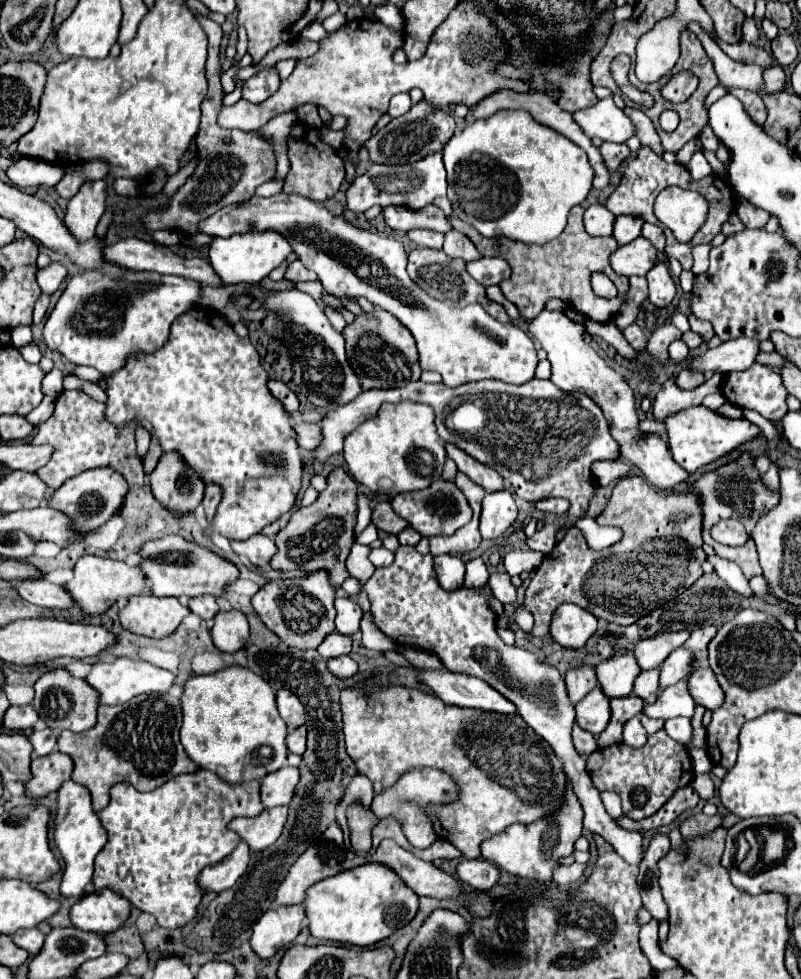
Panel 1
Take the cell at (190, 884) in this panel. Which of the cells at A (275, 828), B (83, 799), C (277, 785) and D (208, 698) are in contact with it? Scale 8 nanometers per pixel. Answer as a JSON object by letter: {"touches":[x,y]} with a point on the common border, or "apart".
{"A":{"touches":[241,816]},"B":{"touches":[102,847]},"C":{"touches":[259,796]},"D":{"touches":[225,779]}}

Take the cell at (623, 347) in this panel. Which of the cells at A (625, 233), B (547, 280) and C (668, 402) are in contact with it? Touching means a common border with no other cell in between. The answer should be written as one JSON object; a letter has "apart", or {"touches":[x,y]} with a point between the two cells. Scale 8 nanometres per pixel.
{"A":"apart","B":{"touches":[600,321]},"C":"apart"}

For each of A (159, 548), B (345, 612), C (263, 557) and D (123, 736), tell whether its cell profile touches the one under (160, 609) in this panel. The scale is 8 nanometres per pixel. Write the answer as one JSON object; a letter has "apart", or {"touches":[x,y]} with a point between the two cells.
{"A":{"touches":[163,597]},"B":"apart","C":"apart","D":"apart"}

